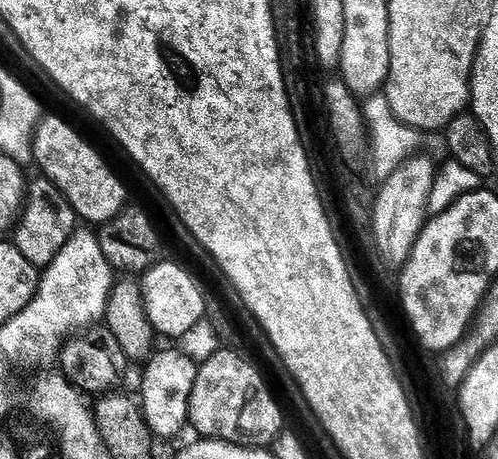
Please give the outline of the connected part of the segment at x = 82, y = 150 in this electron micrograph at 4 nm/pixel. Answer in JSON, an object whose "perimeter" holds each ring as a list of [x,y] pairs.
{"perimeter":[[[47,114],[39,123],[34,134],[33,162],[45,178],[62,190],[79,220],[101,225],[115,219],[127,206],[126,187],[118,180],[117,173],[72,124],[65,123],[58,115]]]}

